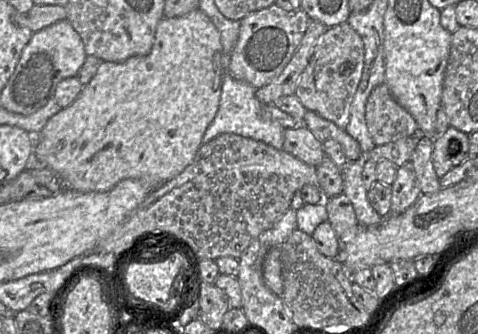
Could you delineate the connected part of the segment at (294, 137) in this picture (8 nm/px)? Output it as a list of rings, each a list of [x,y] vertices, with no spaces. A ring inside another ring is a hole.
[[[302,124],[285,129],[283,151],[313,167],[317,167],[325,157],[323,142]]]

